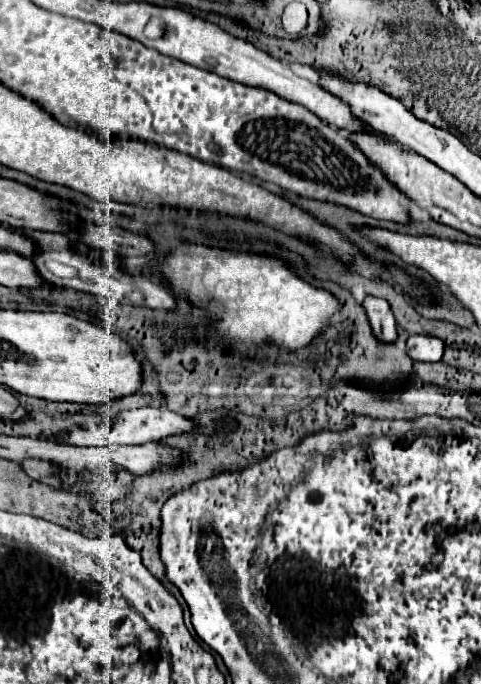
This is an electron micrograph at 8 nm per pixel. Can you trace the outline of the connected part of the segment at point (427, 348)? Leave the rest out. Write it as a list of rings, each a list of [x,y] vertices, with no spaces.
[[[411,335],[407,339],[407,355],[413,361],[441,361],[445,343],[431,335]]]

